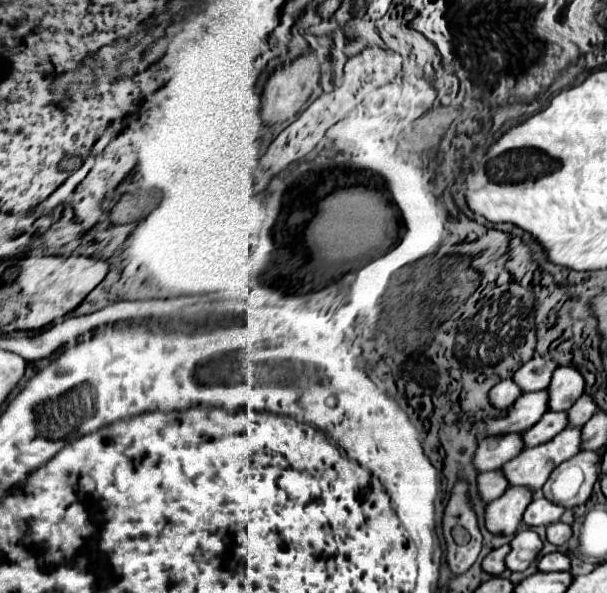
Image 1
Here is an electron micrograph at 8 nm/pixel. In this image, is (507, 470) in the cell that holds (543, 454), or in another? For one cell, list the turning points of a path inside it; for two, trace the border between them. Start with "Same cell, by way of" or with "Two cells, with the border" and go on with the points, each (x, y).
Same cell, by way of (508, 469)

